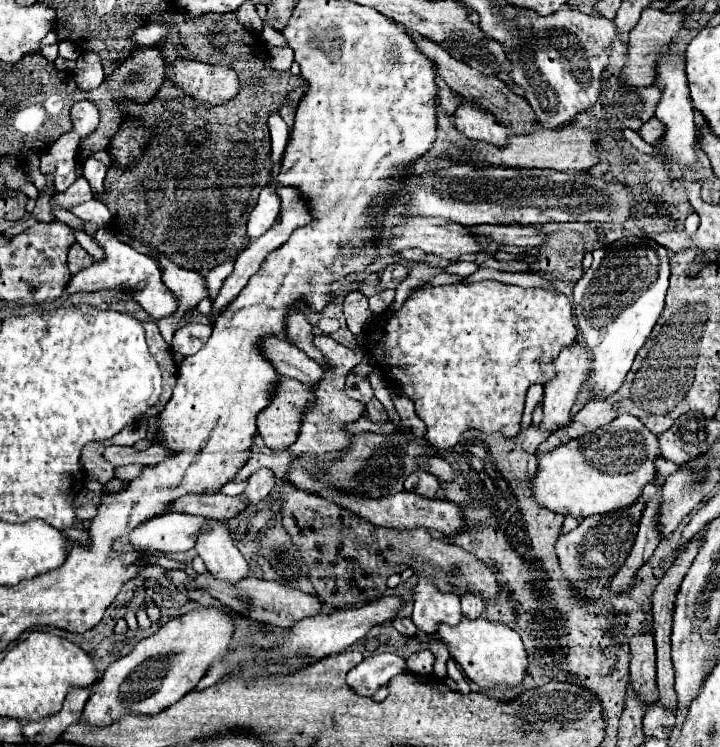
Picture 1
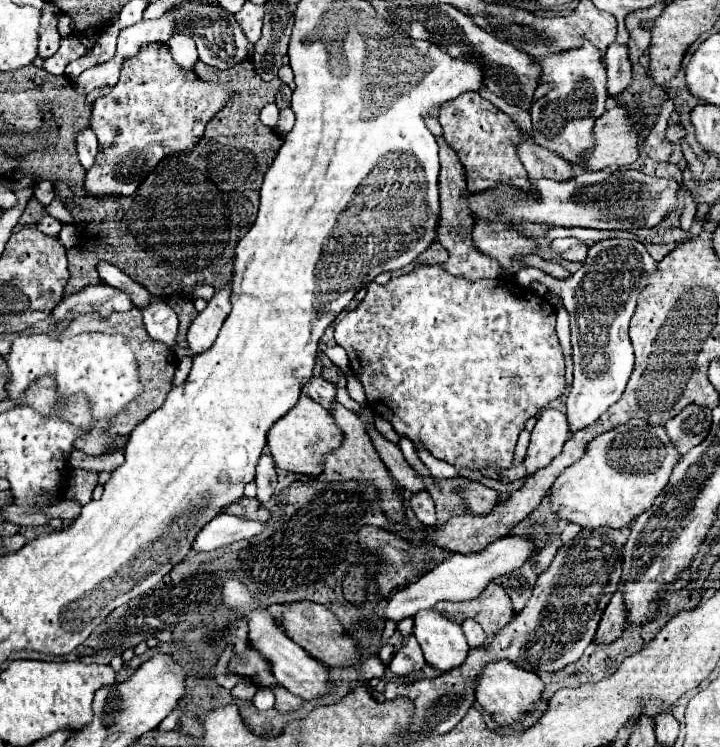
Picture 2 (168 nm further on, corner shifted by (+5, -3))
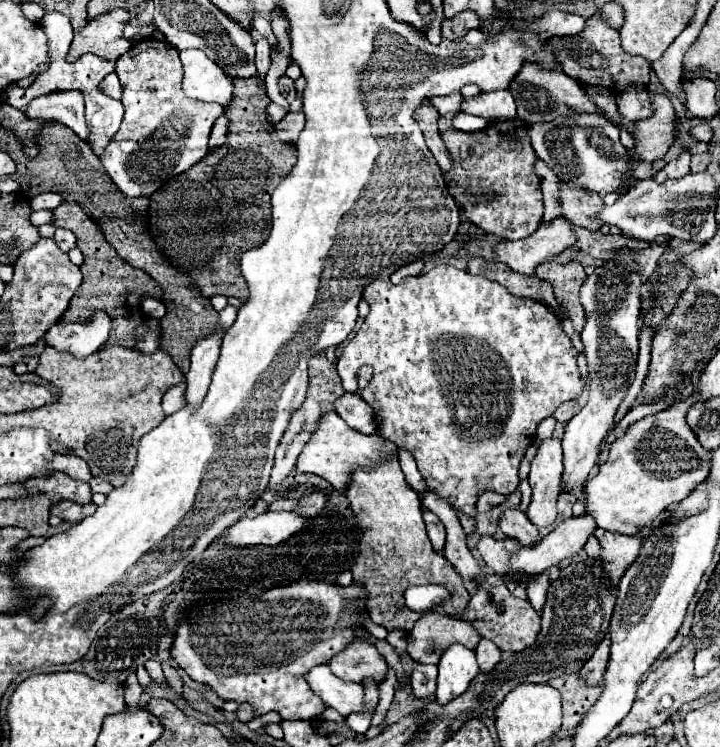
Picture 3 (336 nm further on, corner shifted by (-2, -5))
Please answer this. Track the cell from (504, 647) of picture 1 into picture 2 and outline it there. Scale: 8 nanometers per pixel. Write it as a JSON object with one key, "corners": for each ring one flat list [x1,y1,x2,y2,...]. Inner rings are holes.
{"corners":[[496,659,488,661,482,667,482,673,476,677,476,701,482,705,484,711,492,715,492,719,498,725,510,725,524,717,526,711,534,707,534,703,540,699,540,693,544,689,540,677,532,671,526,671,522,667,516,667,512,661]]}

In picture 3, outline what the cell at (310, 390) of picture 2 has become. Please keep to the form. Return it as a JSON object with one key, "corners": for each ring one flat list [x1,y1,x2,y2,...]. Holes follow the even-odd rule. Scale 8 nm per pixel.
{"corners":[[345,393,345,395,335,403,335,411,337,411,337,415,339,415,349,427,357,429,359,433,373,435,375,429,377,429,373,409,371,409,359,395]]}

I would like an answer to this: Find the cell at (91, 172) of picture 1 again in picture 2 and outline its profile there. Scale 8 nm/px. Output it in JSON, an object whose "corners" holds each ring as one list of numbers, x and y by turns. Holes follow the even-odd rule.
{"corners":[[92,129,88,131,82,131,78,135,78,159,82,163,82,167,88,171,96,159,96,153,98,153,98,141,96,141,96,135]]}

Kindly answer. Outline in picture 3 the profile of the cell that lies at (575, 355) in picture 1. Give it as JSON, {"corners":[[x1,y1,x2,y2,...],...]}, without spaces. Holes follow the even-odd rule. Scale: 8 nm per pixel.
{"corners":[[545,439,531,461,529,485,533,489,531,503,527,507,527,519,535,527,549,527,557,519,557,497,561,493,561,441]]}

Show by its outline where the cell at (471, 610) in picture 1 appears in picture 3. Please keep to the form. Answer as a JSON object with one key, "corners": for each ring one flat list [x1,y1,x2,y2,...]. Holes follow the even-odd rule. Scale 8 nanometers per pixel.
{"corners":[[481,639,479,641,479,647,477,647,475,655,477,655,477,663,479,663,481,671,491,671,501,661,499,647,493,641,489,641,489,639]]}

